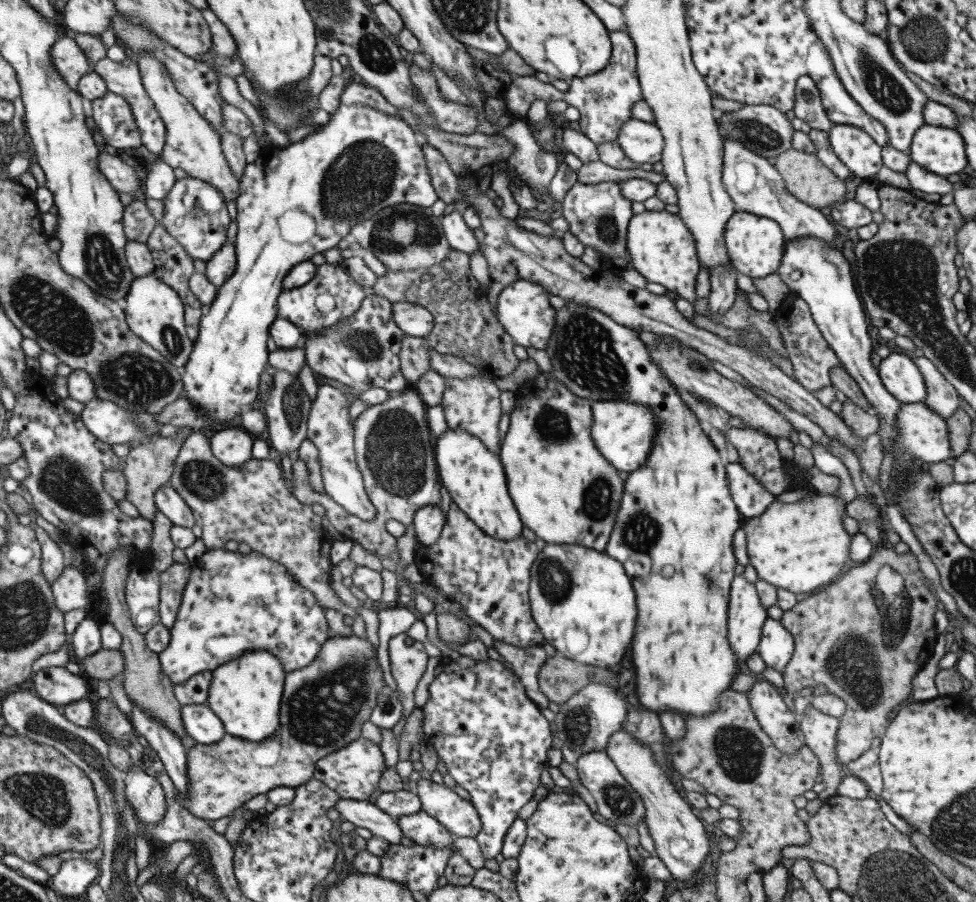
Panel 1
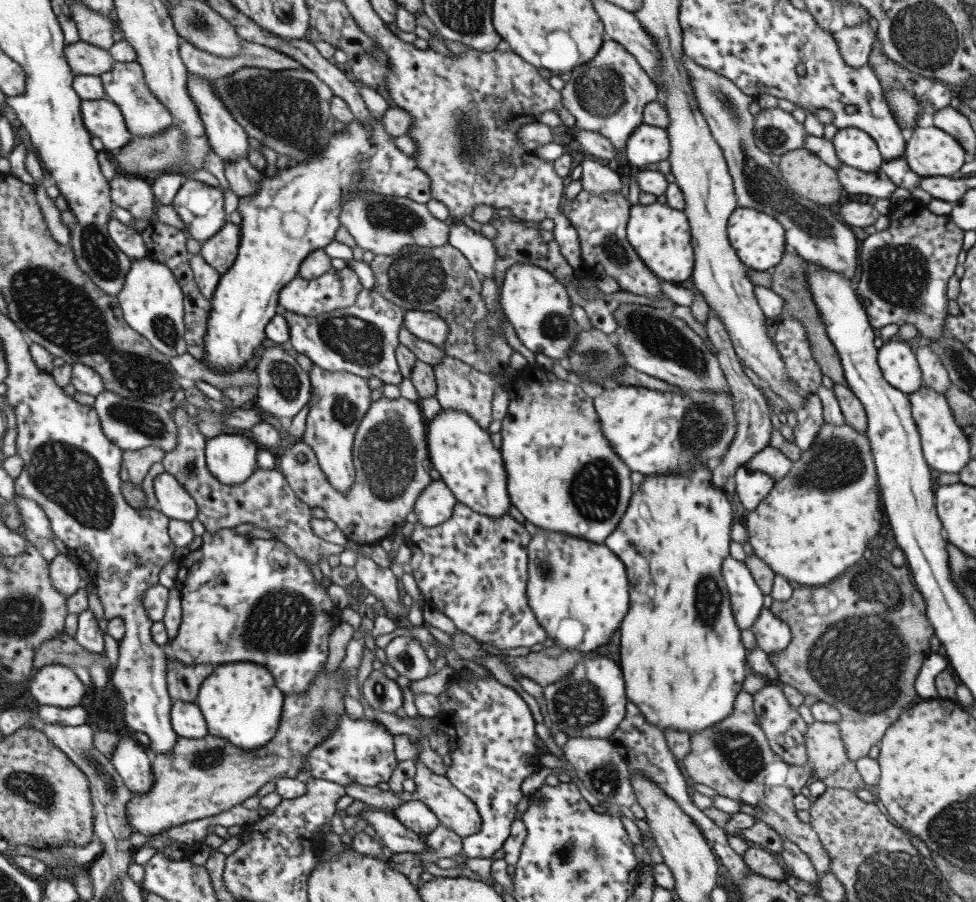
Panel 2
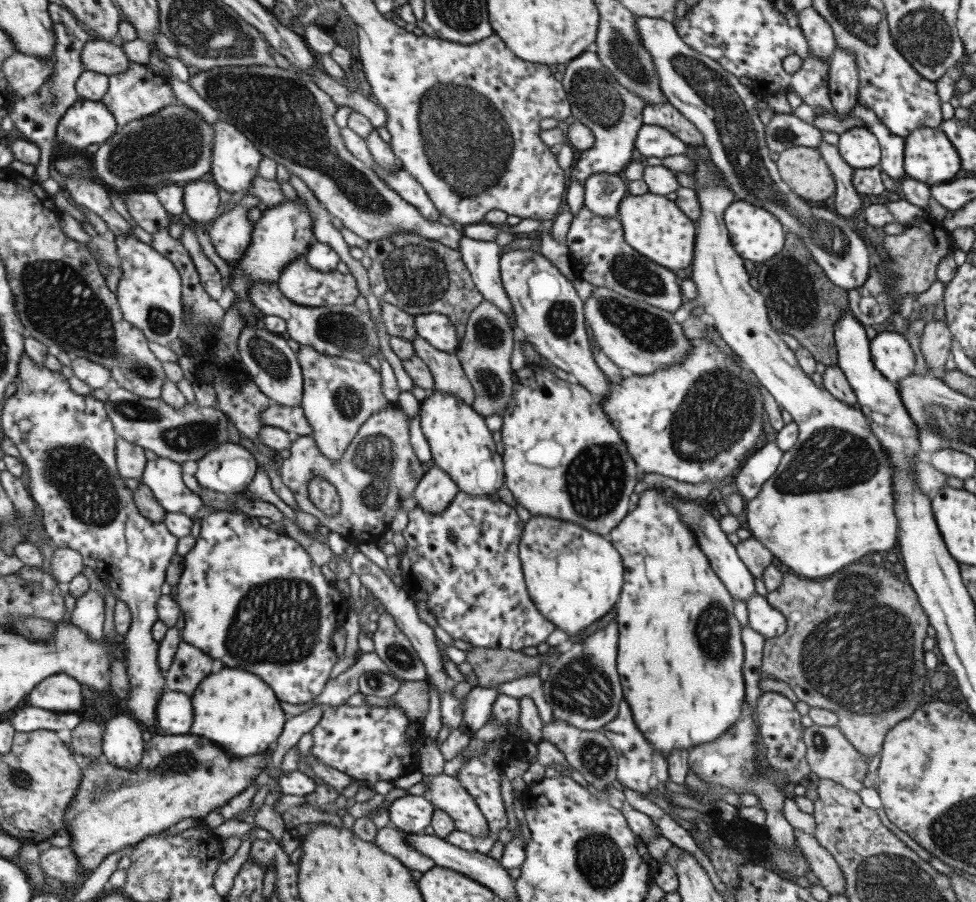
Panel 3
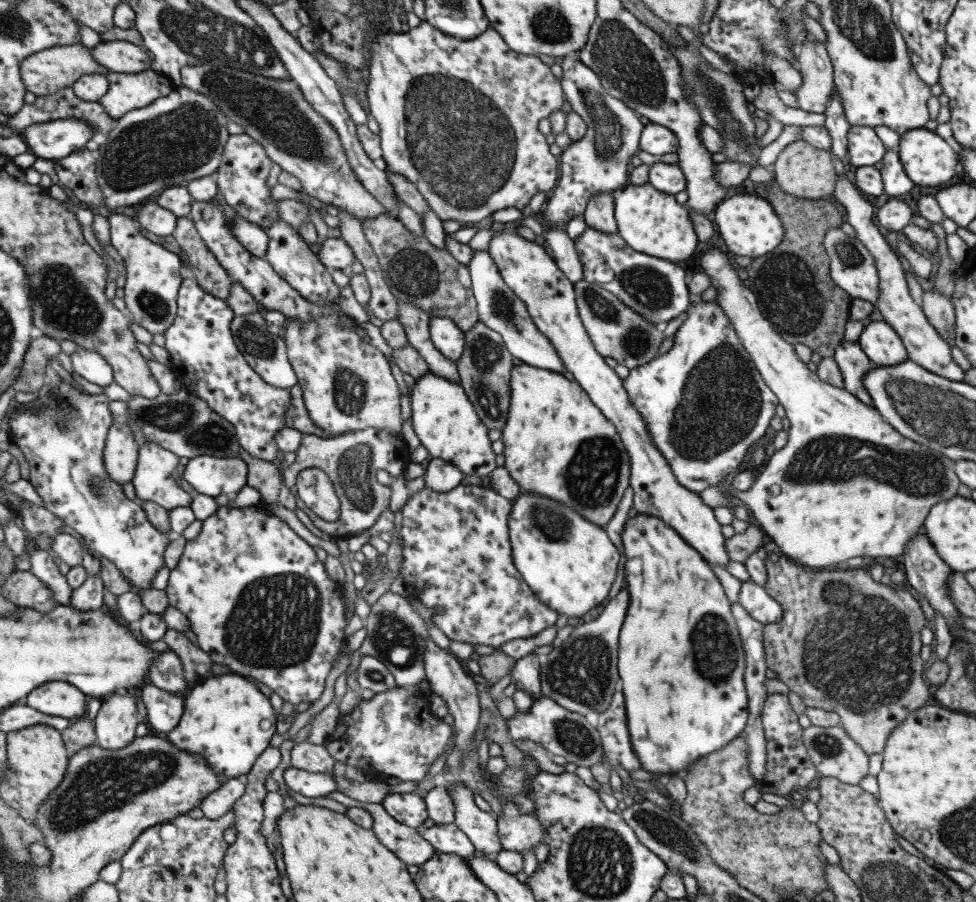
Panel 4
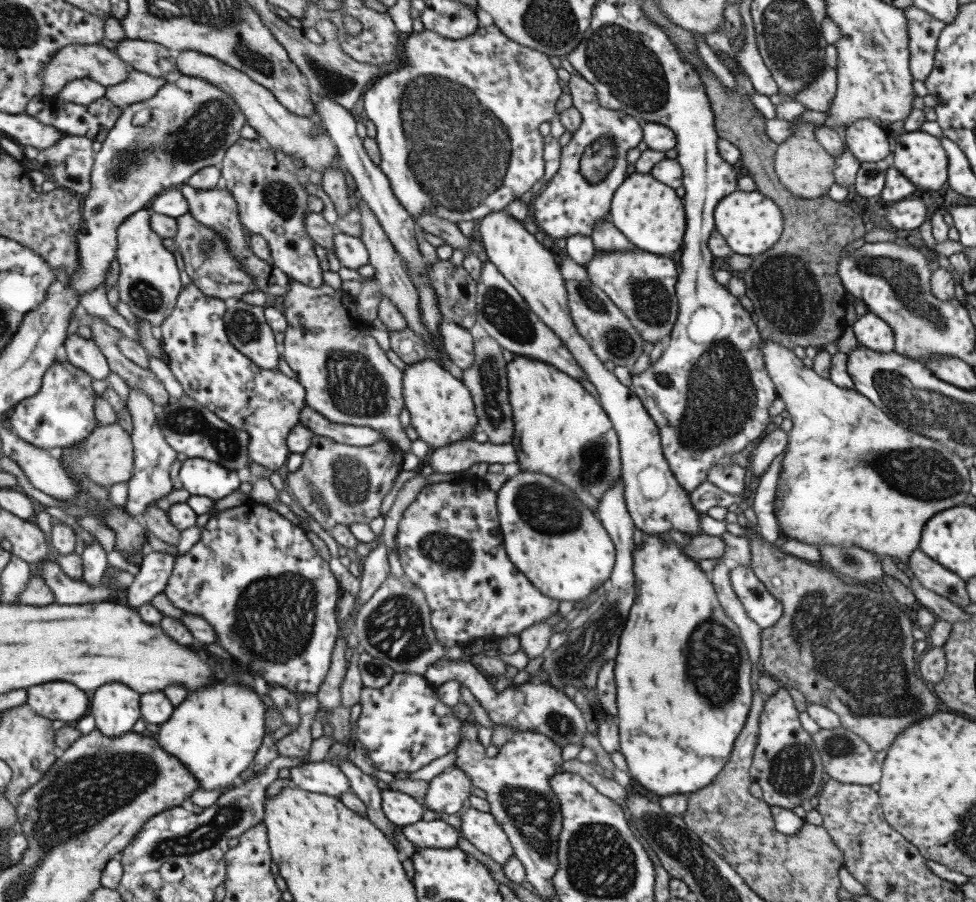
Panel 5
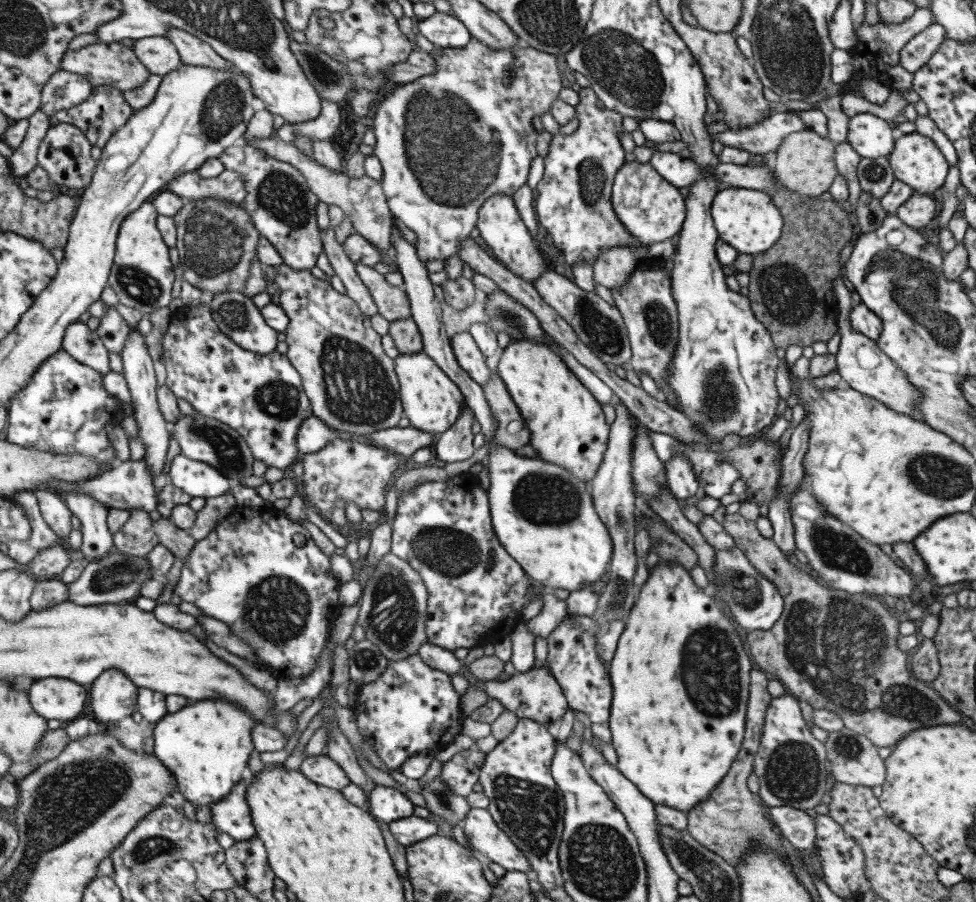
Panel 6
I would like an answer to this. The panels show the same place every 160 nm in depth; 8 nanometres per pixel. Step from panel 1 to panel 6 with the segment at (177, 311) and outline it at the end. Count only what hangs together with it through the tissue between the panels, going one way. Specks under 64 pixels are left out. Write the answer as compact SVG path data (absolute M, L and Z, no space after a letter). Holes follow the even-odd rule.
M145 201L121 221L107 280L107 285L113 289L119 303L138 310L142 316L168 306L172 300L171 288L175 280L168 246L163 242L155 224L157 215L153 205Z

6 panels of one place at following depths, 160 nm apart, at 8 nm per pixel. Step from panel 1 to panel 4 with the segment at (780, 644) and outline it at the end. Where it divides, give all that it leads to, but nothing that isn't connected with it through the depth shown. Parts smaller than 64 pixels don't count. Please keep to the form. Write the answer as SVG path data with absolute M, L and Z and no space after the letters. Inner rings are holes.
M751 580L740 583L738 603L753 620L762 625L775 624L781 620L781 607L765 592L763 586Z

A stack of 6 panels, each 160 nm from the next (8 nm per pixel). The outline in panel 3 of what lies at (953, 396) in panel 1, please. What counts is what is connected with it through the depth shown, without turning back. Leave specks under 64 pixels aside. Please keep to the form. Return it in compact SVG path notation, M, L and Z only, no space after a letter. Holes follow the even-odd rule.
M932 320L923 327L920 336L919 352L924 358L926 370L932 376L941 379L945 371L943 365L950 355L951 336L944 322Z

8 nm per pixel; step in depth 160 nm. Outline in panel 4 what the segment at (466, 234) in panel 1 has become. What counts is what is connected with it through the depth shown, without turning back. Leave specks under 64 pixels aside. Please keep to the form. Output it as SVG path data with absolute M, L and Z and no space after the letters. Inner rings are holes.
M482 251L472 252L467 268L471 295L476 301L478 321L493 332L497 332L505 348L521 363L563 374L565 367L560 356L557 356L549 340L531 323L523 302L503 283L489 254Z

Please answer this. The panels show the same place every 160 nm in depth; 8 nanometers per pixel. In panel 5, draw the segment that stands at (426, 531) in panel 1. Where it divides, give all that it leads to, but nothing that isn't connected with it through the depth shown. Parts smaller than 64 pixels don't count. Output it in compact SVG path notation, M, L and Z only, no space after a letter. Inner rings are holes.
M469 438L432 449L428 460L429 468L439 474L461 472L475 462L502 465L515 463L515 449L511 443L495 446L489 442L477 443L473 438Z

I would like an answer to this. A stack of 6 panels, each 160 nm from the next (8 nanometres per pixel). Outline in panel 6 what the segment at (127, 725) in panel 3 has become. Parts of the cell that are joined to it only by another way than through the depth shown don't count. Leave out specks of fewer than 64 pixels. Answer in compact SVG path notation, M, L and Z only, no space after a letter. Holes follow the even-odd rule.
M105 670L92 682L89 689L89 708L93 718L103 727L109 722L123 720L136 710L137 687L120 670Z

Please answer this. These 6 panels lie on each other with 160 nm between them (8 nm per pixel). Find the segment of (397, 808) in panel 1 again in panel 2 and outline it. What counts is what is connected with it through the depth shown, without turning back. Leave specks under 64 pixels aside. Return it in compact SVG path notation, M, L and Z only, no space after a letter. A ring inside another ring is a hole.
M354 783L343 788L344 794L351 797L353 801L361 801L375 809L387 809L386 812L393 812L401 804L412 800L412 794L403 790L397 794L393 790L381 791L377 787L365 787Z

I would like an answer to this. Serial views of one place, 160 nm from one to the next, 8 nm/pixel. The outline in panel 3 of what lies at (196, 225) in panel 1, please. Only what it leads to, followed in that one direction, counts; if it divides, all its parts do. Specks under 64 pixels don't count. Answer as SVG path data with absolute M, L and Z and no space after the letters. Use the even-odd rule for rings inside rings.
M204 178L182 185L182 203L184 206L183 218L193 220L197 222L197 224L202 222L206 227L212 222L216 215L219 214L217 207L219 206L219 192L214 183L208 182L204 180Z

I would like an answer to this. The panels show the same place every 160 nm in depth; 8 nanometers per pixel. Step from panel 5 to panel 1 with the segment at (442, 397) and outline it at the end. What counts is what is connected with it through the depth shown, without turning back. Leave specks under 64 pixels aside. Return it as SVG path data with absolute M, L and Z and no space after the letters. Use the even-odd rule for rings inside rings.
M446 428L443 434L434 439L434 459L440 484L481 532L501 541L517 539L521 535L522 522L508 495L504 470L497 454L489 452L477 437L471 436L468 432L459 428Z

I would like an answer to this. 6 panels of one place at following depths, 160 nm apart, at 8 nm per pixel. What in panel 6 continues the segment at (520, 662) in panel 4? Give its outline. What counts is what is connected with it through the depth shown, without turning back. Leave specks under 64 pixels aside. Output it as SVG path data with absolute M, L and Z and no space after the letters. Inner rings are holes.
M538 583L537 585L542 588L542 607L540 608L538 614L529 620L526 620L524 625L533 636L541 636L541 638L547 639L550 632L566 617L566 614L560 607L559 600L553 595L553 589L542 586Z

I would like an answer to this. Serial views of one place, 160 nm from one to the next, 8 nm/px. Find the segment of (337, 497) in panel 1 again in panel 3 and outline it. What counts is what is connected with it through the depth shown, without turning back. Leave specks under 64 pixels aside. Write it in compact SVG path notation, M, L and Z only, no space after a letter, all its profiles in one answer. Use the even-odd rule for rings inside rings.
M299 345L296 359L302 372L301 409L311 427L310 437L315 441L318 451L329 460L340 460L342 452L349 441L356 436L358 428L373 413L389 406L381 392L379 373L370 367L365 360L347 360L342 356L329 356L313 350L310 346Z

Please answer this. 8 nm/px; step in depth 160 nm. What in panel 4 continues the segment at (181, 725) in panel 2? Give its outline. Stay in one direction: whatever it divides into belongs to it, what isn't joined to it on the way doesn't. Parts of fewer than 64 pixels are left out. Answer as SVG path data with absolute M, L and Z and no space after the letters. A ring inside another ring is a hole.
M149 683L143 684L137 689L136 695L145 706L145 721L157 732L171 733L181 718L184 698L189 690L190 686L187 686L185 695L180 695L161 690Z

